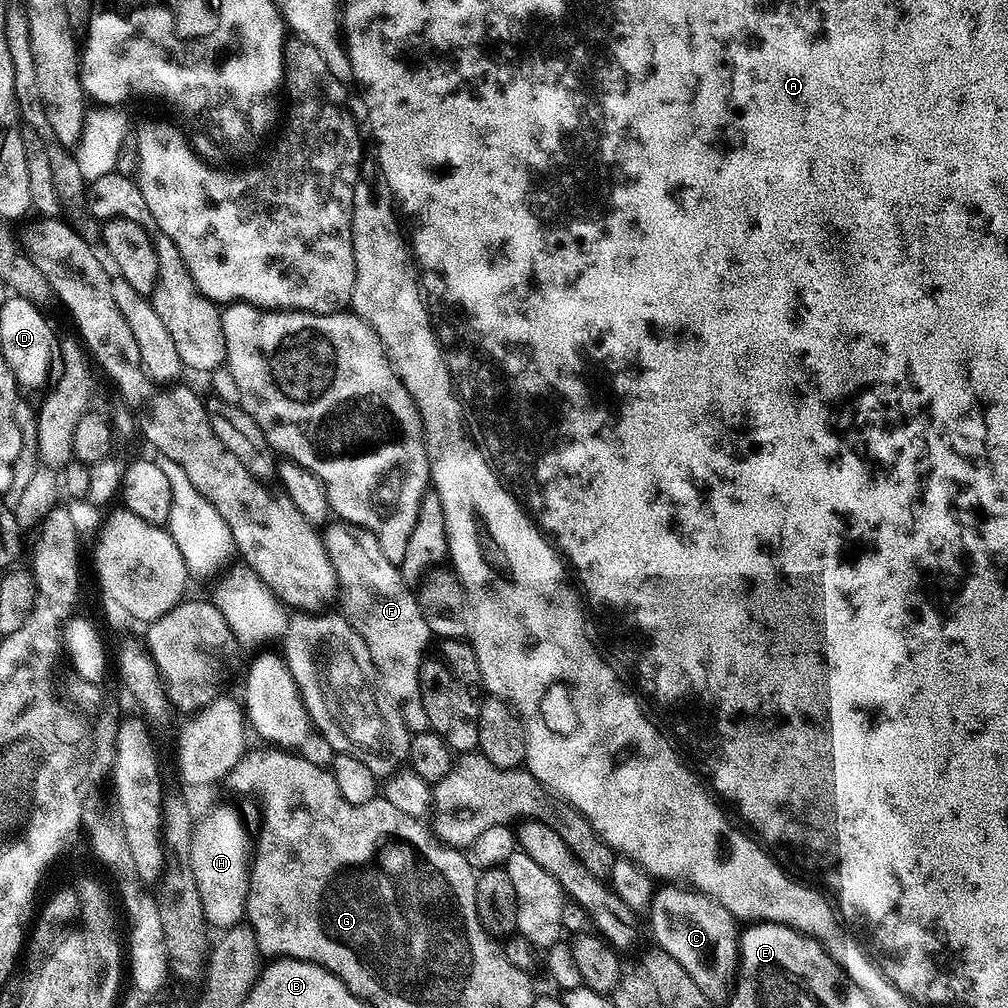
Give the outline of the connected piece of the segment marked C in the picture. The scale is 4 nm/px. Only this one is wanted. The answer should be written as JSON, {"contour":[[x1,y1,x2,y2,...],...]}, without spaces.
{"contour":[[684,886,660,887,653,891,650,909,652,936,656,939,653,941,666,950,670,958,679,962,682,970,686,970,694,982,698,982,698,990,702,990,702,994,706,994,713,1005,723,1005,731,997,740,959,736,917,730,914,730,910,726,910,726,906,703,892,689,890]]}

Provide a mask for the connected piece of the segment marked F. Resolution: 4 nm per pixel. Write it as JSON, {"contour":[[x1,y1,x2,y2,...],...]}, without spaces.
{"contour":[[336,518,323,525,322,535,324,549,334,566,338,604,344,607,342,615,366,642,379,687,400,704,400,716,409,733,429,731,426,706,422,706,420,697,420,665,429,651,430,633,417,593,402,578,399,567,382,554,382,546,378,546,378,538,370,530]]}

